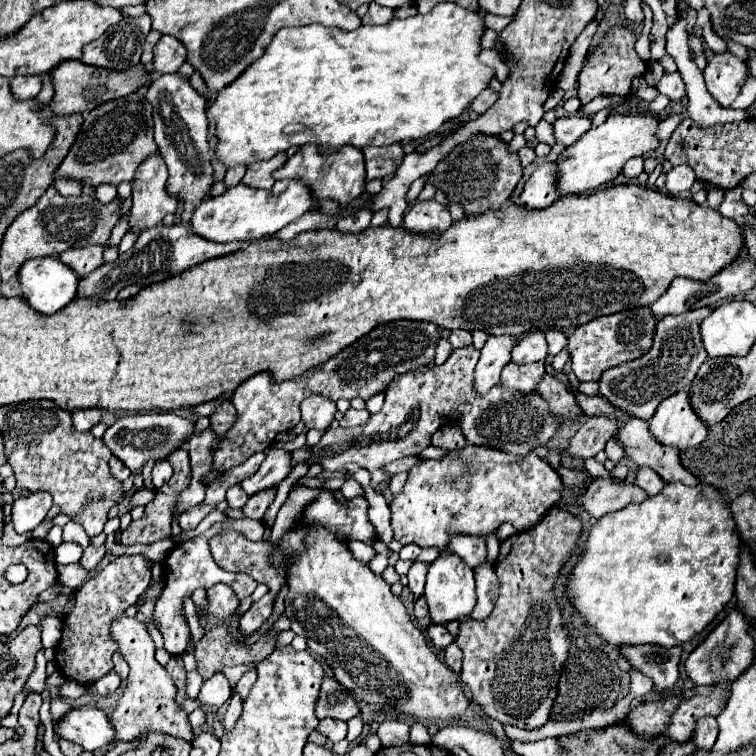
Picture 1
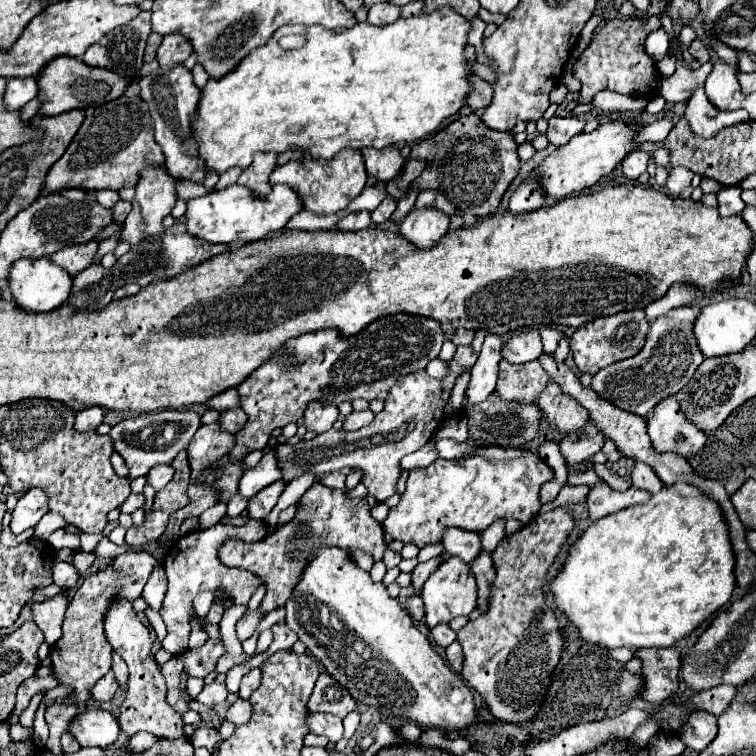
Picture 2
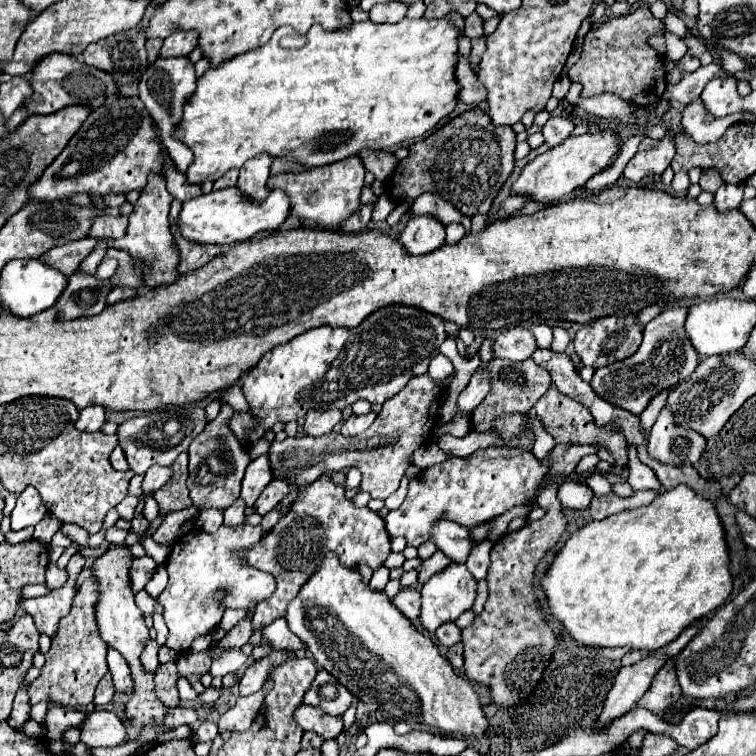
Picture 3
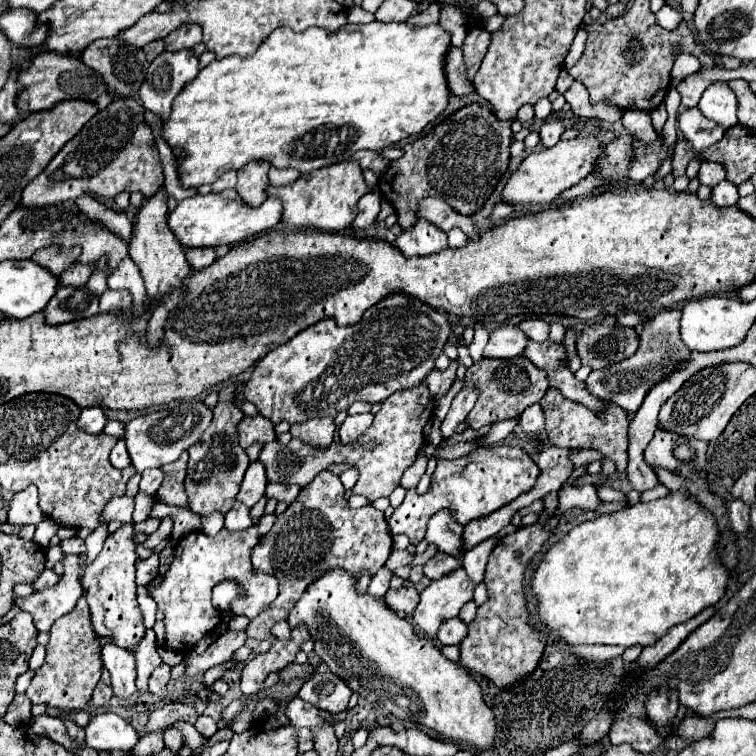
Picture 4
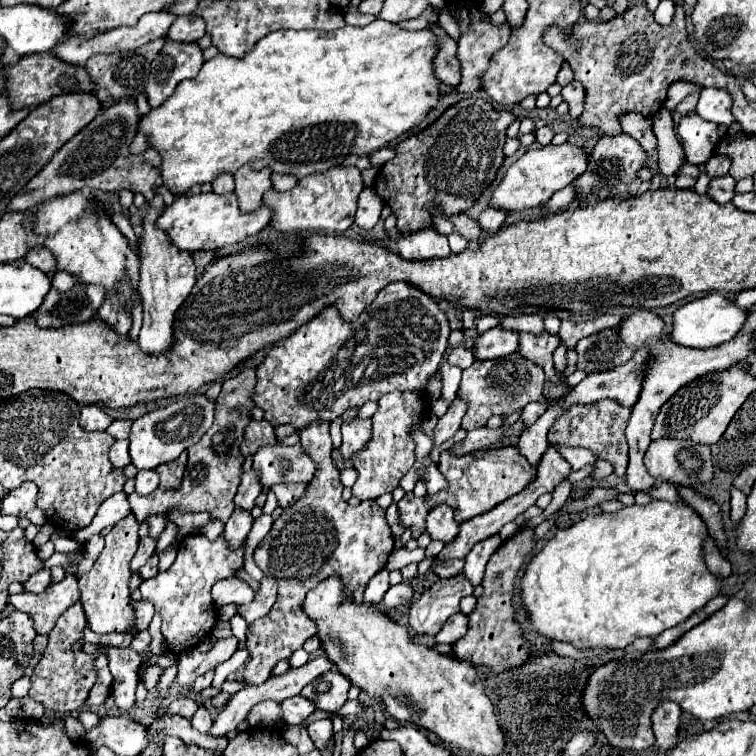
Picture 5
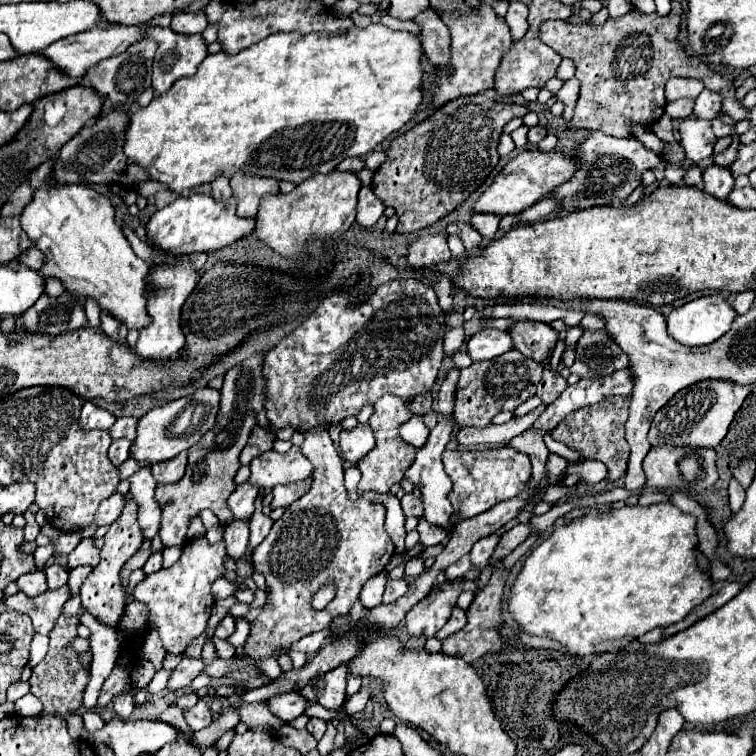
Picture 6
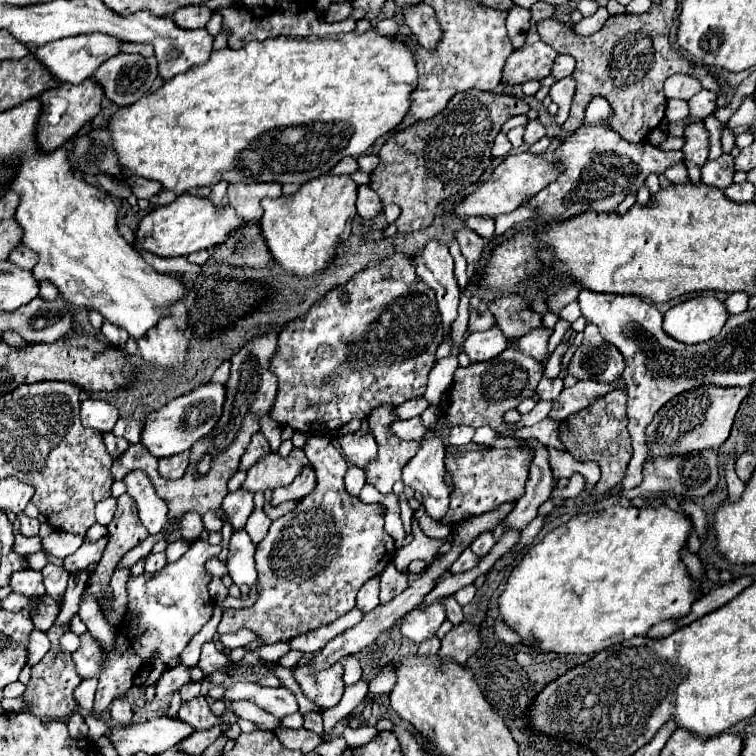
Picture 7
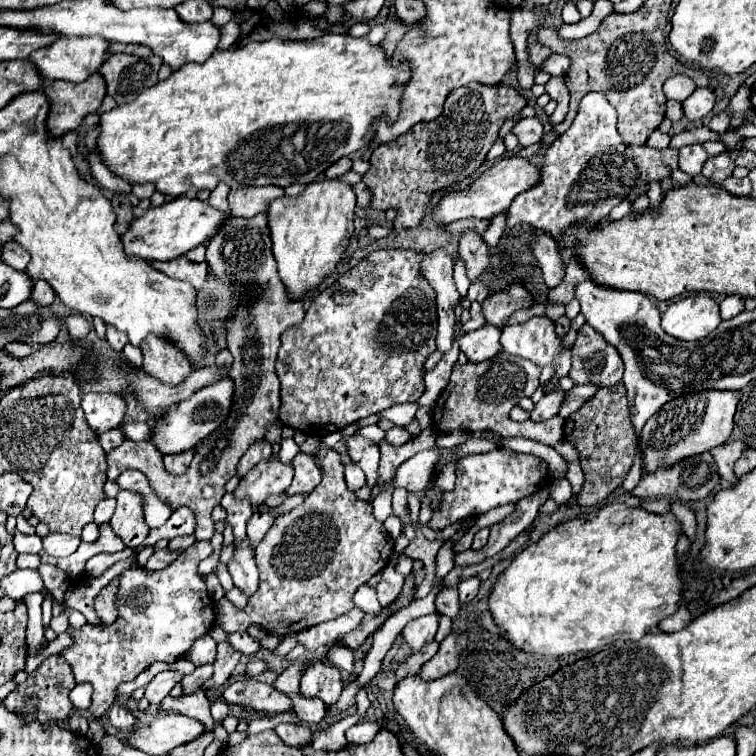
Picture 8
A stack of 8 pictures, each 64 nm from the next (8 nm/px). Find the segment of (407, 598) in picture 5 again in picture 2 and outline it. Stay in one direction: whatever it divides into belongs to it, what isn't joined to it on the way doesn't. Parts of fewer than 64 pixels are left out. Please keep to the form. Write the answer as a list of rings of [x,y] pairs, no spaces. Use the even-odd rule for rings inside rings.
[[[414,596],[408,600],[408,610],[410,610],[410,616],[414,620],[420,620],[424,616],[424,602],[420,596]]]

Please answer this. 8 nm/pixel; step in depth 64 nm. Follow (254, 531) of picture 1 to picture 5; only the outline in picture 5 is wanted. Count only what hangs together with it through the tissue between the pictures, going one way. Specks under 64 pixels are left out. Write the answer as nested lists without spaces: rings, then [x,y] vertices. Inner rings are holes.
[[[190,534],[180,540],[174,564],[166,572],[140,584],[142,598],[154,602],[156,612],[162,616],[162,634],[170,652],[182,654],[188,648],[194,648],[212,630],[218,614],[210,598],[210,588],[214,582],[236,576],[236,572],[244,568],[244,548],[246,540],[234,550],[224,536],[210,542],[204,534]],[[264,576],[260,582],[260,588],[254,592],[254,600],[250,604],[238,606],[238,614],[246,618],[246,622],[254,622],[256,618],[262,618],[266,612],[270,612],[272,604],[276,602],[278,584],[274,578]]]

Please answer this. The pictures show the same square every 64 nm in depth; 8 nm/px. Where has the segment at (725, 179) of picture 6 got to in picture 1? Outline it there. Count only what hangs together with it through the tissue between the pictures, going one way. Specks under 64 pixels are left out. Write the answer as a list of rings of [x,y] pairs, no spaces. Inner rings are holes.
[[[736,186],[732,190],[726,190],[726,198],[724,198],[724,202],[722,202],[722,206],[718,210],[720,210],[722,216],[732,218],[736,222],[740,222],[746,214],[752,212],[752,208],[746,206],[744,200],[742,200],[742,188],[740,186]]]

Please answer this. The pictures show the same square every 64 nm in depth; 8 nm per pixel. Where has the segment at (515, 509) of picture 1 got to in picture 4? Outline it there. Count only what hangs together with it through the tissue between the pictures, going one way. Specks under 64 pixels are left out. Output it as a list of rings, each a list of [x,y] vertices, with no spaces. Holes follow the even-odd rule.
[[[492,446],[476,448],[468,456],[456,460],[438,460],[438,466],[432,474],[432,484],[426,494],[418,494],[415,489],[406,492],[404,502],[388,518],[388,528],[392,534],[406,534],[410,543],[417,545],[424,539],[428,518],[438,510],[450,510],[452,518],[466,526],[472,520],[484,518],[502,506],[516,500],[520,494],[528,492],[536,484],[540,468],[536,462],[518,446]],[[422,518],[422,520],[410,520]]]

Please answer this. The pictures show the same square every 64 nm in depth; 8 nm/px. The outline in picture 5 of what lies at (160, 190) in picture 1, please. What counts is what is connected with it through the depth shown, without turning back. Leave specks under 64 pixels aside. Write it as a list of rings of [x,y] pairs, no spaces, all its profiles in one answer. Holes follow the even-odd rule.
[[[150,206],[146,210],[144,222],[142,222],[142,236],[138,240],[138,258],[140,258],[140,294],[144,300],[144,324],[138,336],[138,344],[144,352],[156,354],[164,352],[166,348],[172,346],[172,322],[174,322],[174,312],[176,308],[186,300],[190,294],[192,286],[196,284],[196,266],[192,262],[190,252],[178,250],[170,236],[164,234],[158,226],[156,220],[160,218],[162,208]]]

